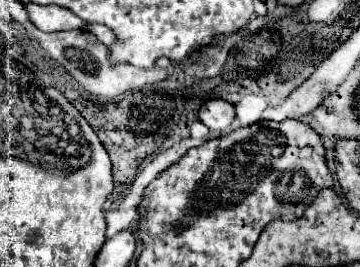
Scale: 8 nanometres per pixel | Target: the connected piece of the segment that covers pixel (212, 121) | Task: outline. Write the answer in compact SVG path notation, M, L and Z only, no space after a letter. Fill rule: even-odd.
M208 99L200 107L198 117L212 131L224 131L236 119L236 111L234 111L234 105L224 99Z

